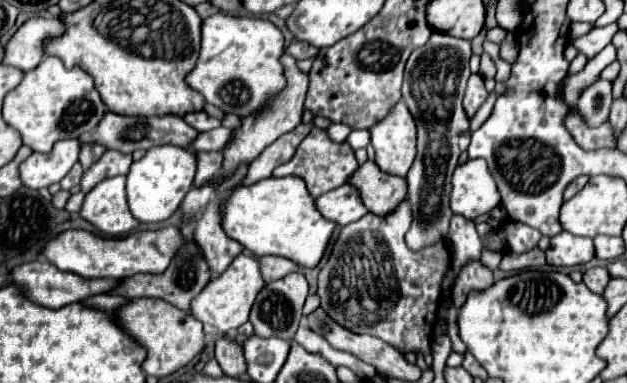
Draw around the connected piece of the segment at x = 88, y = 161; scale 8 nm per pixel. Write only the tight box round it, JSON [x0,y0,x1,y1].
[79,146,105,170]

